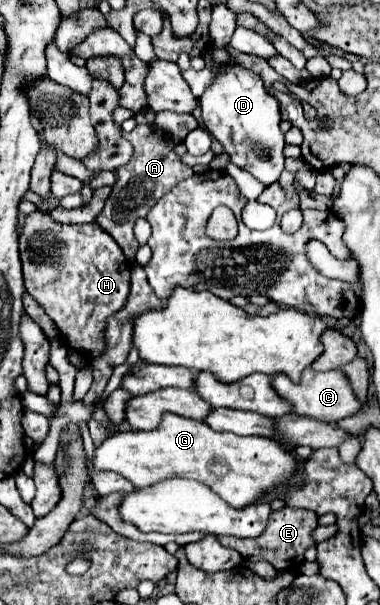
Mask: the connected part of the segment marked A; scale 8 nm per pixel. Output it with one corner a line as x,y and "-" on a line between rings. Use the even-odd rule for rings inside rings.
142,124
136,126
132,132
124,132
124,138
128,138
134,146
134,156
132,162
128,162
128,166
122,166
120,170
116,170
118,174
118,182
112,188
104,210
94,218
94,222
108,232
116,244
122,248
124,256
128,258
128,262
134,264
134,254
136,254
136,238
132,232
132,226
138,218
144,218
146,212
168,192
172,190
180,180
188,178
194,174
194,170
186,164
180,162
180,158
174,154
174,142
168,142
168,138
164,138
164,132
156,130
152,124

